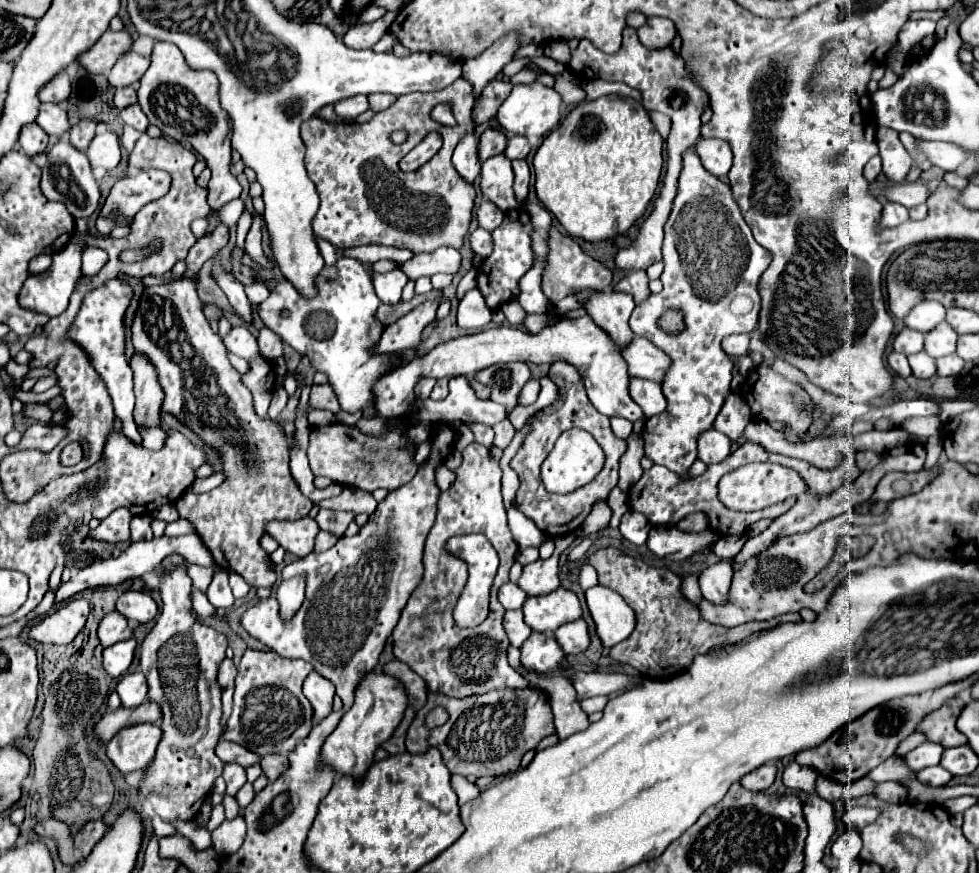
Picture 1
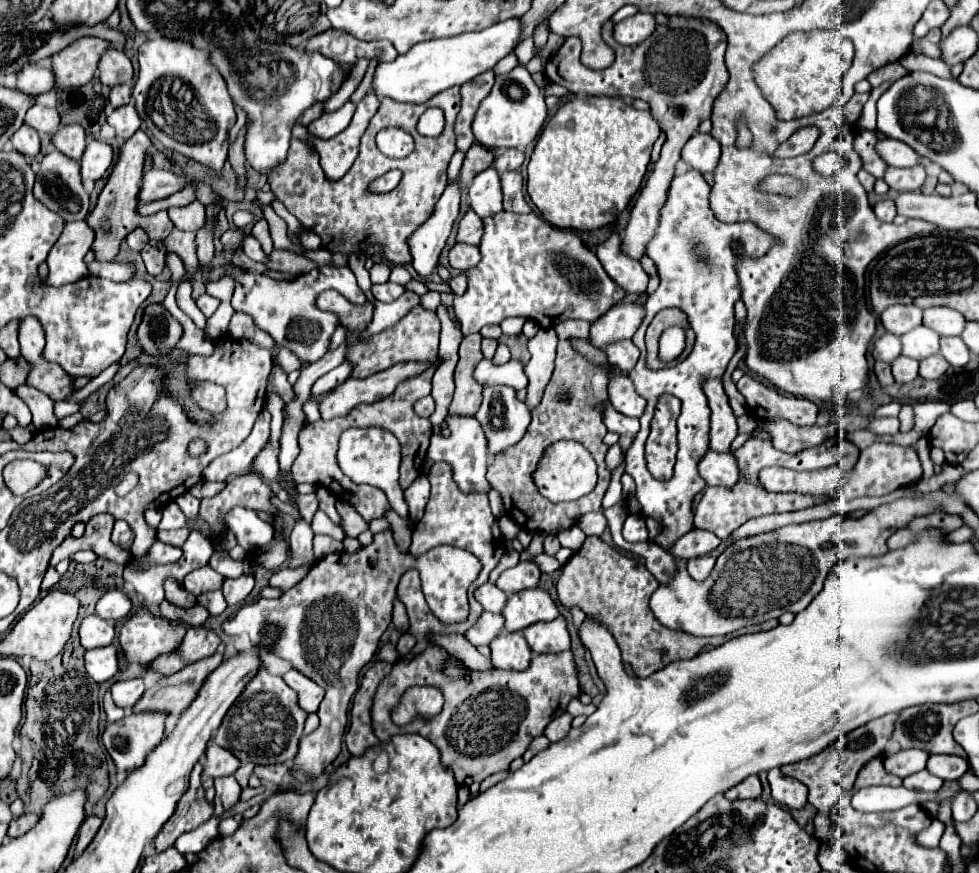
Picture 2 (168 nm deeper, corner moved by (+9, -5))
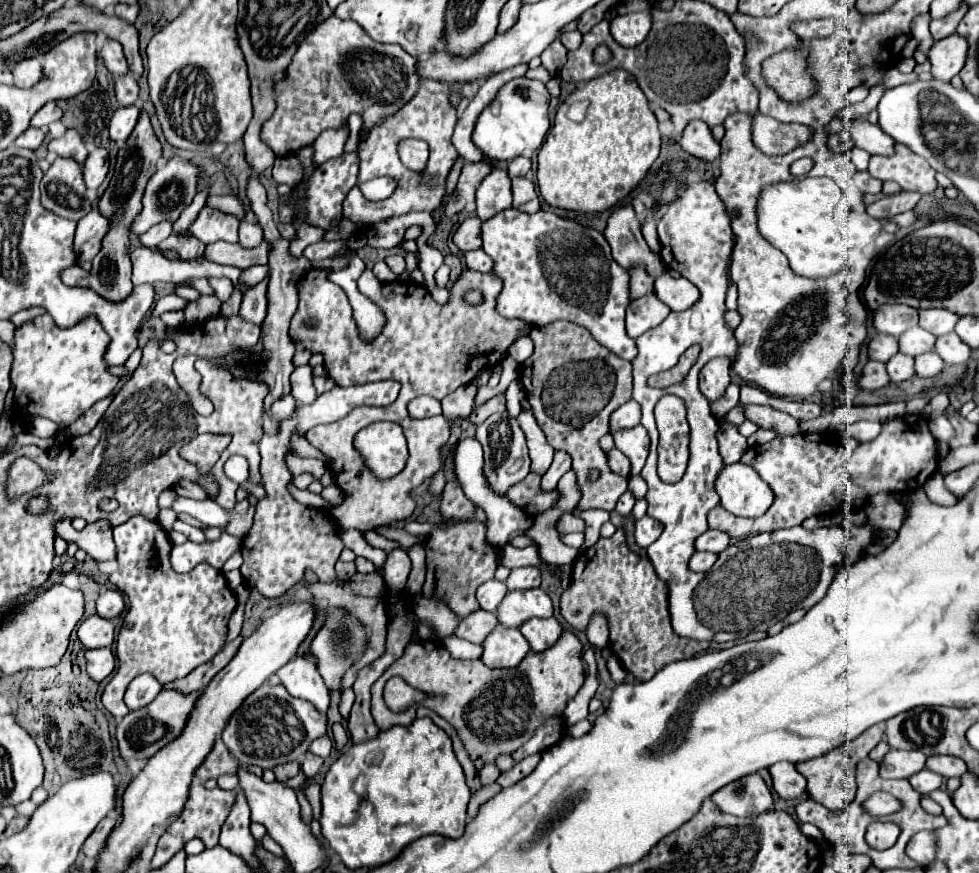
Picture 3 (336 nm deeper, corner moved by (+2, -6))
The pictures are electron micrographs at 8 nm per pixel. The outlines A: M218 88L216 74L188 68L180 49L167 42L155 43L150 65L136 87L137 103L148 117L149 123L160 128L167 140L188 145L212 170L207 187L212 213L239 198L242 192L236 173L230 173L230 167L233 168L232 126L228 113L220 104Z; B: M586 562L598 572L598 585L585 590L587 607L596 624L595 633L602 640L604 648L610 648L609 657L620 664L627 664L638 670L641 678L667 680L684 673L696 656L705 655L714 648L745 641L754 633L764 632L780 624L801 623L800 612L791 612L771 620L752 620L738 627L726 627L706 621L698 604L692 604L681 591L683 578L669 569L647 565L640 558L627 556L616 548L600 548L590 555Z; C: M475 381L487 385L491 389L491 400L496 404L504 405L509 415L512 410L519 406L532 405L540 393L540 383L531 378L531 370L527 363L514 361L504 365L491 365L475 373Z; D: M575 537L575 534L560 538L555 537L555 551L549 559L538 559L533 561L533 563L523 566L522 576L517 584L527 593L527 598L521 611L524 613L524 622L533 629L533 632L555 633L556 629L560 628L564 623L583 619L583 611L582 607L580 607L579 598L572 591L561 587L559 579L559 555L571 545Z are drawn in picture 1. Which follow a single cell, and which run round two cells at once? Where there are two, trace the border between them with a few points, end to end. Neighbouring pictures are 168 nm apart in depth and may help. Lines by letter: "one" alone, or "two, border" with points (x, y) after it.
A: one
B: two, border (598, 584), (612, 588), (634, 613), (634, 627), (629, 635), (610, 648)
C: two, border (531, 378), (518, 392), (516, 396), (517, 404)
D: two, border (560, 587), (546, 594), (527, 596)

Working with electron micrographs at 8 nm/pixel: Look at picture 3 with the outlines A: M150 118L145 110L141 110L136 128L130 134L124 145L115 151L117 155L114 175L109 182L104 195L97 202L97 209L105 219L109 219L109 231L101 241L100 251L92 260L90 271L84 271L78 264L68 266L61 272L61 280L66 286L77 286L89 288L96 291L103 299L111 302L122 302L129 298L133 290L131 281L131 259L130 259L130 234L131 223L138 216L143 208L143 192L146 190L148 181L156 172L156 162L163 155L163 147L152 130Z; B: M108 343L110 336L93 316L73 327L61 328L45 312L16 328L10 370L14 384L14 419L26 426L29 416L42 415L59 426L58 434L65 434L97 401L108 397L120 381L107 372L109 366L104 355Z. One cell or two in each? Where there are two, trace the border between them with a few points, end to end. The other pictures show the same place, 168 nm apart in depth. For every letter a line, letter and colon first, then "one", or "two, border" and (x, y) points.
A: one
B: one

